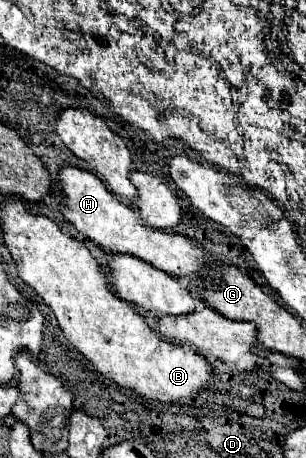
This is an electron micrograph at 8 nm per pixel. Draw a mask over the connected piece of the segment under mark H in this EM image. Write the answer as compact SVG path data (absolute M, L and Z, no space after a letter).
M66 165L58 171L58 183L64 197L64 203L60 203L64 219L72 223L82 235L92 239L96 245L100 245L102 249L110 249L112 253L134 255L174 277L198 277L198 267L202 267L202 263L206 261L206 251L200 243L144 225L138 213L128 205L120 203L116 195L112 195L106 185L88 169Z

